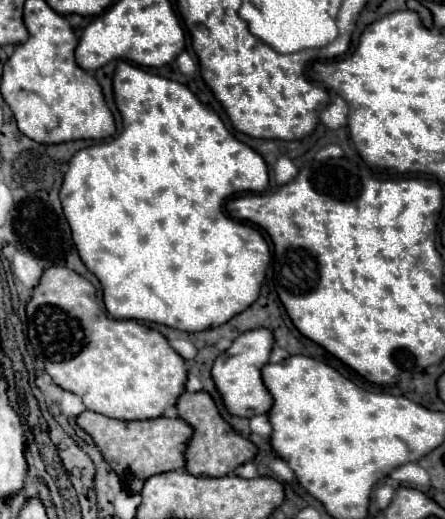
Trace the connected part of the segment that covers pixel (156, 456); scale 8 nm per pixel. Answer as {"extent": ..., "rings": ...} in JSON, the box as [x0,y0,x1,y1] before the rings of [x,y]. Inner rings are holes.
{"extent":[77,411,193,493],"rings":[[[83,411],[77,417],[77,423],[81,429],[85,429],[93,437],[105,461],[113,467],[113,471],[121,475],[125,487],[131,493],[139,493],[143,489],[143,483],[153,475],[185,467],[185,449],[193,435],[193,427],[179,417],[177,419],[157,417],[157,419],[147,419],[147,421],[119,421],[95,411]]]}

